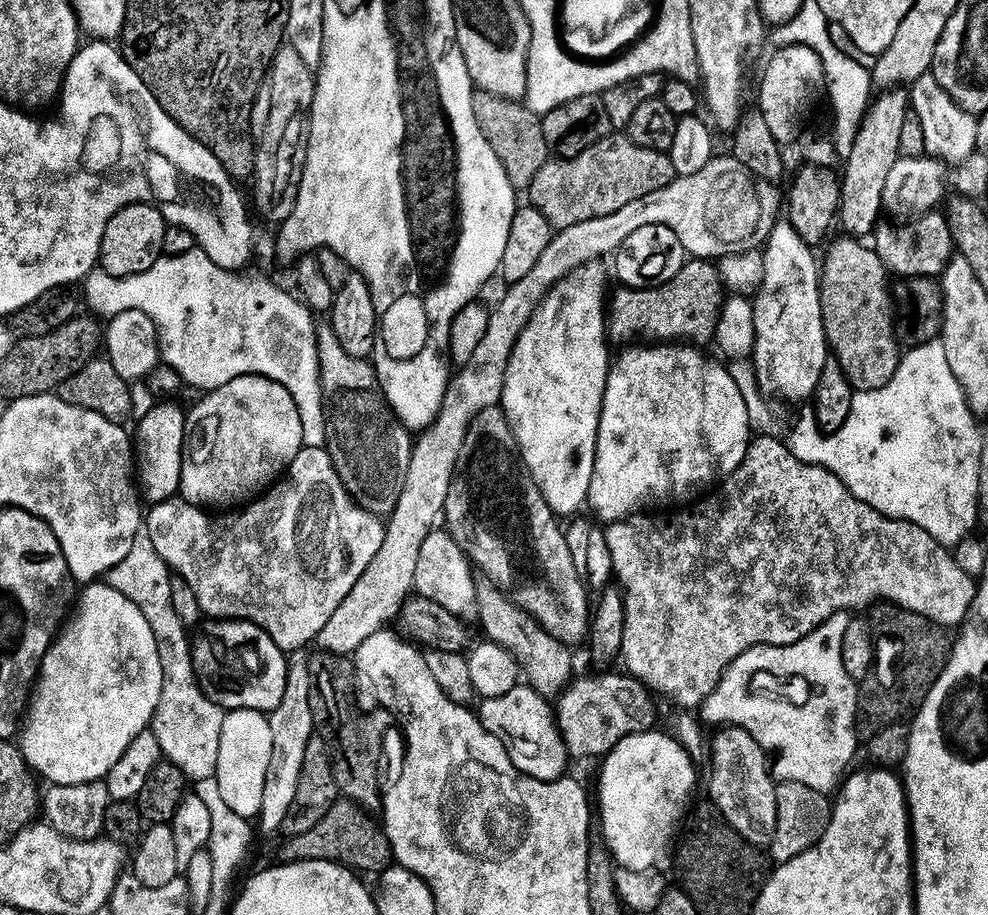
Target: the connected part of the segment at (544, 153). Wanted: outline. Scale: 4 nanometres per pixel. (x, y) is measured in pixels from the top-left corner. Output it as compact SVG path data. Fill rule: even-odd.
M489 94L477 95L476 117L482 126L482 134L486 134L490 146L494 146L494 152L498 154L514 187L518 190L531 188L538 170L542 170L542 166L546 166L550 159L550 149L541 117L523 103Z

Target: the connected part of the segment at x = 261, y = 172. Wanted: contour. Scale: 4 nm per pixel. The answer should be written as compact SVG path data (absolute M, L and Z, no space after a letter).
M290 46L281 47L272 61L270 87L273 106L266 130L259 133L256 149L256 204L260 212L276 226L283 224L298 202L298 190L304 173L304 163L308 157L308 126L312 103L316 97L316 76L314 69L306 66L302 58L296 56Z

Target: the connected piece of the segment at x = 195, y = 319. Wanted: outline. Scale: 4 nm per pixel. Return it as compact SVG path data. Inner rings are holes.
M197 250L194 252L187 252L186 254L182 254L181 256L164 256L163 258L159 259L154 266L146 270L145 273L134 274L130 277L111 277L110 274L106 272L106 270L98 266L97 268L95 268L95 270L93 270L92 273L90 273L90 275L88 275L87 280L83 281L82 289L84 288L86 292L86 296L88 298L88 308L90 311L93 312L89 313L91 313L93 317L101 318L100 316L104 316L103 319L105 321L109 321L114 319L114 317L118 314L126 314L126 310L142 310L145 314L147 314L147 316L152 319L152 321L154 322L154 326L158 330L158 338L160 339L160 355L162 357L163 363L170 365L171 368L175 370L178 375L180 375L181 381L183 381L183 383L187 385L187 387L189 384L190 387L197 388L197 390L200 391L200 394L207 394L209 392L213 392L214 390L218 390L222 386L226 386L230 382L234 382L235 380L237 380L238 378L242 378L243 376L264 376L267 380L273 380L274 382L278 382L282 386L286 386L286 390L290 390L290 394L298 402L298 412L302 414L302 434L304 435L305 445L310 448L323 448L328 443L328 418L324 411L324 390L322 388L322 382L320 381L320 337L318 335L318 323L316 324L317 317L314 315L312 309L310 309L307 304L305 304L303 299L297 298L295 296L295 300L295 298L292 297L290 293L283 292L283 290L280 288L272 288L272 284L268 280L258 281L256 284L256 289L254 289L253 292L248 292L251 290L252 284L250 281L247 280L246 277L240 275L244 274L237 274L235 271L218 267L218 265L214 263L213 260L210 259L203 250ZM236 292L244 293L242 293L241 296L238 297L236 300Z

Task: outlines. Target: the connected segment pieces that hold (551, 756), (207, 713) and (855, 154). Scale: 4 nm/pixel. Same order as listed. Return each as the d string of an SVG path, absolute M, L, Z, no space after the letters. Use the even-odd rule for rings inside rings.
M517 686L508 694L501 697L490 697L481 703L478 715L482 726L490 734L499 738L504 747L508 749L508 757L514 762L514 766L526 776L532 776L535 780L562 780L565 779L570 762L568 743L565 742L559 725L557 724L557 713L554 711L550 700L538 694L529 686Z
M141 530L134 538L134 546L114 570L110 570L106 582L111 588L121 592L150 622L154 638L158 642L158 658L162 658L162 698L158 702L156 717L150 729L157 736L158 745L163 752L163 759L171 760L178 770L182 770L185 781L195 782L215 776L218 770L218 746L222 746L222 726L225 709L219 708L200 688L196 676L196 667L192 657L193 641L188 640L189 629L178 618L174 610L172 582L174 572L154 550L154 542L147 530Z
M891 89L879 96L865 113L855 142L848 150L846 168L842 170L840 178L838 224L845 231L843 233L851 239L864 240L871 237L881 221L880 212L883 212L885 207L884 187L894 165L902 157L900 150L908 116L910 120L910 94L907 89Z

